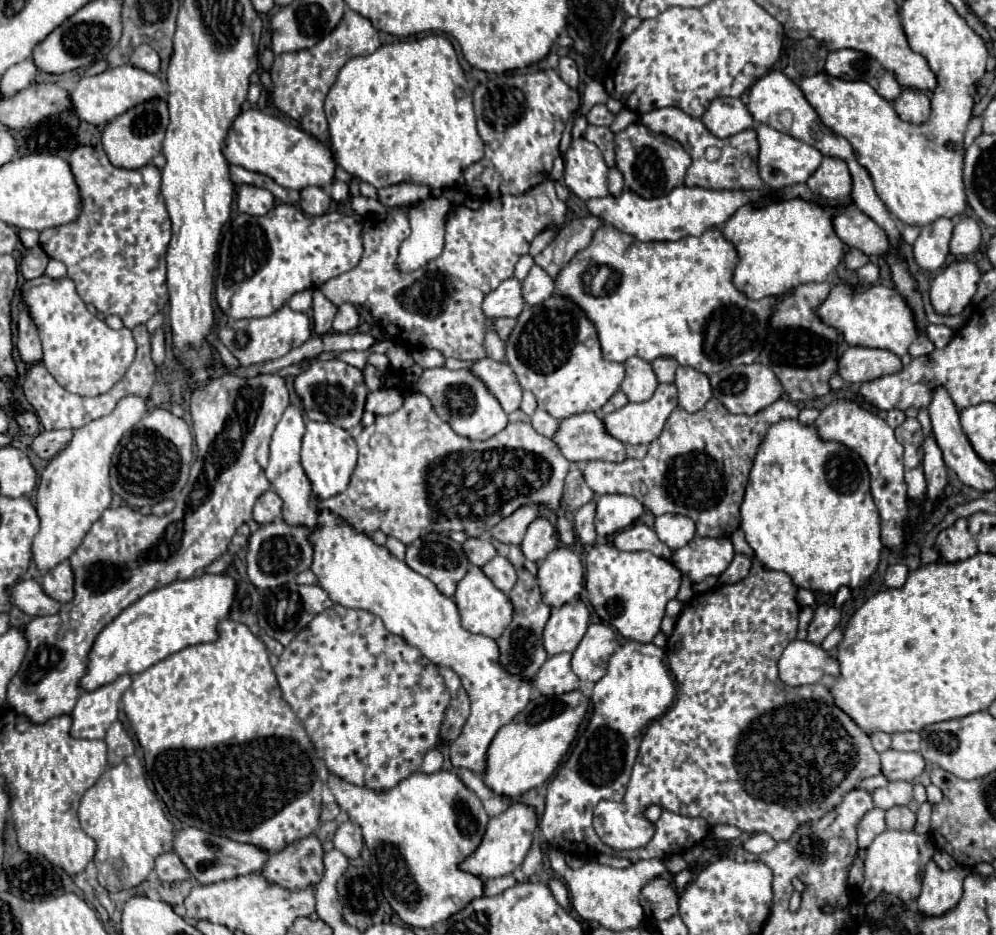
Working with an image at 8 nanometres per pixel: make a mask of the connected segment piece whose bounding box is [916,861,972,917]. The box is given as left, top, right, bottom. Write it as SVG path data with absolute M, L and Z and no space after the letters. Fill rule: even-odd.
M930 861L926 865L922 893L916 901L918 911L926 917L938 917L954 909L962 897L962 883L970 873L972 871L968 867L942 873L942 869L938 869L934 861Z

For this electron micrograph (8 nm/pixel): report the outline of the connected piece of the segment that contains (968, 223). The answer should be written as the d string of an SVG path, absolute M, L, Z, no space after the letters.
M962 215L954 225L954 233L950 239L950 253L954 257L968 257L980 245L980 227L972 217Z

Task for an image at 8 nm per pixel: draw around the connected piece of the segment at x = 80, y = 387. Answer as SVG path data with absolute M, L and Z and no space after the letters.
M44 275L34 281L26 281L24 301L30 307L34 323L40 329L44 365L66 391L94 397L110 391L124 377L136 353L132 331L126 327L112 331L104 321L92 315L86 309L84 301L78 297L74 281L70 277L52 279Z

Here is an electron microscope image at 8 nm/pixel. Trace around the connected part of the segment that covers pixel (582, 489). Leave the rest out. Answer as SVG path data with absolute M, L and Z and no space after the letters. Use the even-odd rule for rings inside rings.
M572 469L566 475L566 485L564 485L564 495L562 501L572 507L572 509L580 509L582 505L586 505L588 501L594 499L594 491L586 485L586 481L582 481L582 471L580 469Z

